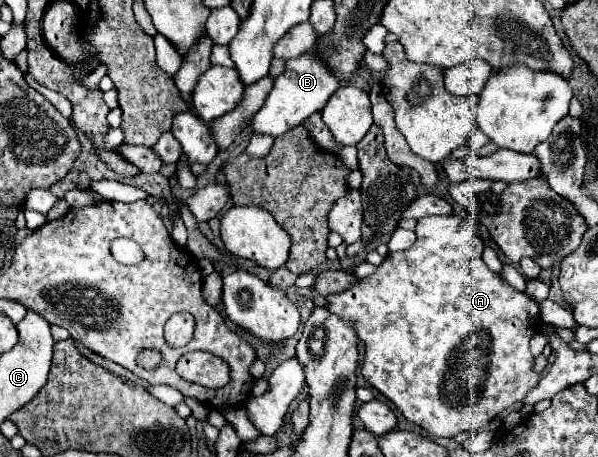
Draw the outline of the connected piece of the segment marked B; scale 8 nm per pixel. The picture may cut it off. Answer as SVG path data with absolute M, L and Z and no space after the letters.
M314 49L297 58L288 59L285 63L285 71L275 79L273 89L269 91L263 107L253 117L253 131L269 133L273 137L283 135L285 131L303 123L303 119L307 119L315 111L321 111L325 107L327 99L339 87L341 87L341 81L317 57Z

